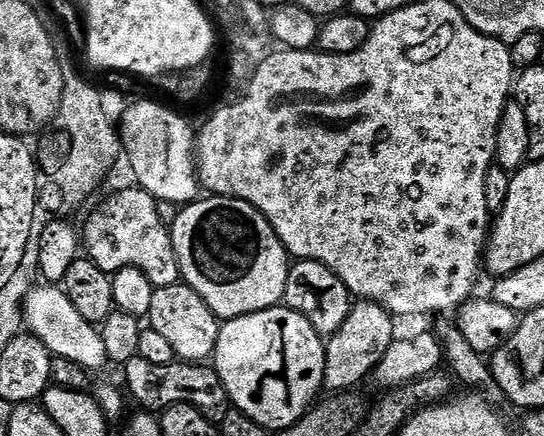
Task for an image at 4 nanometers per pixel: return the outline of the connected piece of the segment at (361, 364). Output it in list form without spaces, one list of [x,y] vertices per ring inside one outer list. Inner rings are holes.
[[[356,300],[351,306],[345,323],[336,333],[326,338],[327,354],[325,355],[325,375],[323,376],[323,389],[331,395],[343,395],[354,385],[366,382],[371,372],[381,363],[385,351],[389,351],[391,342],[396,340],[396,322],[392,314],[388,313],[377,303]]]

